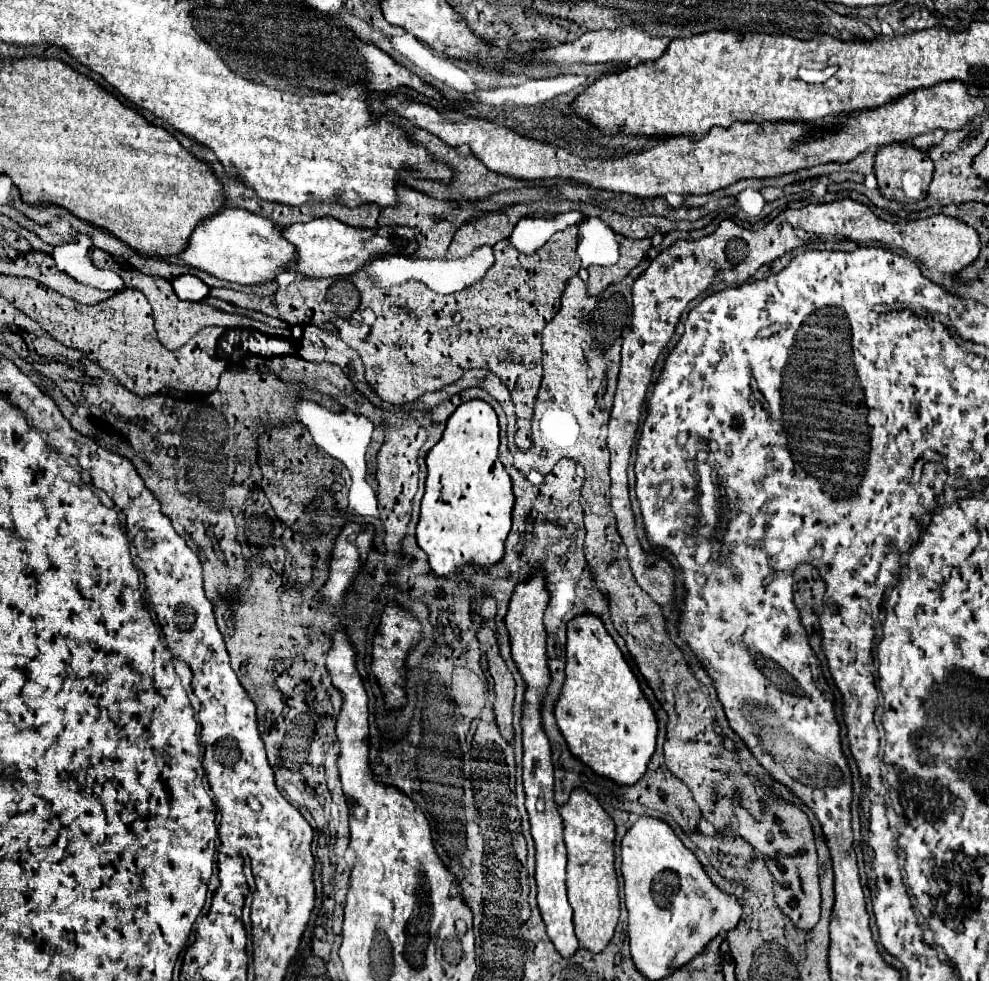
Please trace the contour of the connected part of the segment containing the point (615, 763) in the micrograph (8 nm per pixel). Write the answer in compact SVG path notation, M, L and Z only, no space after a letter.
M592 613L578 615L568 623L568 643L566 643L566 681L562 695L556 703L556 723L568 741L574 757L592 767L598 775L612 779L618 785L636 783L648 769L648 763L656 751L658 717L644 691L640 689L638 677L630 669L616 641L608 635L600 617Z

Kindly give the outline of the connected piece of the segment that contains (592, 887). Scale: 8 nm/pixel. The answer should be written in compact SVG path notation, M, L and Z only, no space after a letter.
M582 787L570 793L568 803L560 807L560 815L564 819L564 841L568 849L566 887L574 909L576 937L584 949L600 953L612 939L620 915L618 877L614 871L614 821L598 799Z

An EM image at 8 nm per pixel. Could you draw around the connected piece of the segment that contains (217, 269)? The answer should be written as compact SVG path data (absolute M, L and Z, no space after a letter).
M224 207L206 217L194 229L188 247L178 255L178 261L194 269L206 271L218 279L234 283L262 283L276 279L286 269L286 263L296 257L296 251L280 235L280 229L266 217L248 213L246 209Z

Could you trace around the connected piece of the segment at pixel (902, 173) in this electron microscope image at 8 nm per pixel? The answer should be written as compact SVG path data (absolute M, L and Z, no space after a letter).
M890 143L878 149L874 173L878 179L878 189L886 199L910 203L910 201L920 201L926 197L928 185L932 181L934 165L932 165L932 159L928 159L926 151L916 149L910 143Z

